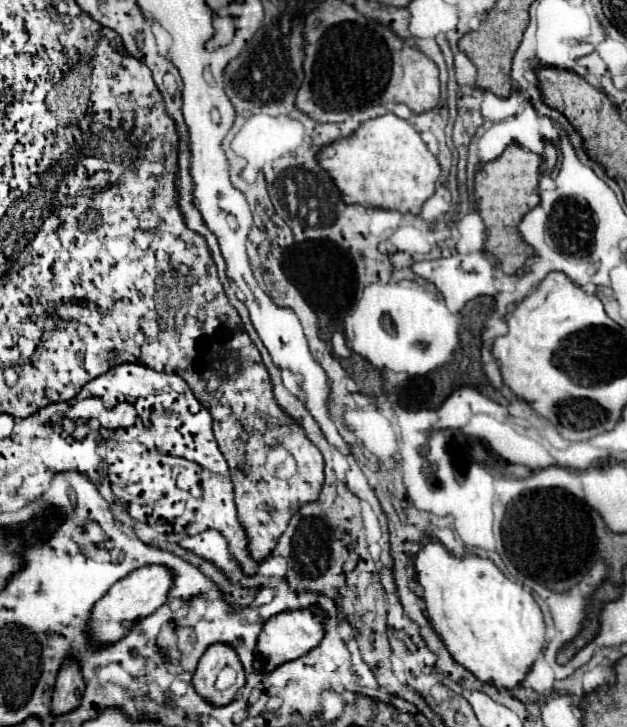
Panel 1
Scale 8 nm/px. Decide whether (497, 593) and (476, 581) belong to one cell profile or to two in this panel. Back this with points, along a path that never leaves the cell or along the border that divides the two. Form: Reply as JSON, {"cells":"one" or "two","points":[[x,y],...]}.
{"cells":"one","points":[[487,586]]}

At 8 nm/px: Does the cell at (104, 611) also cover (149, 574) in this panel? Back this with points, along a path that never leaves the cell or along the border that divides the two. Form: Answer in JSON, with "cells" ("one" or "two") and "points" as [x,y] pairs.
{"cells":"one","points":[[115,609]]}

